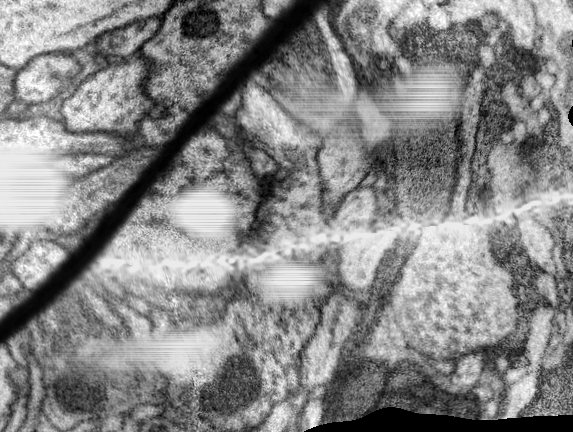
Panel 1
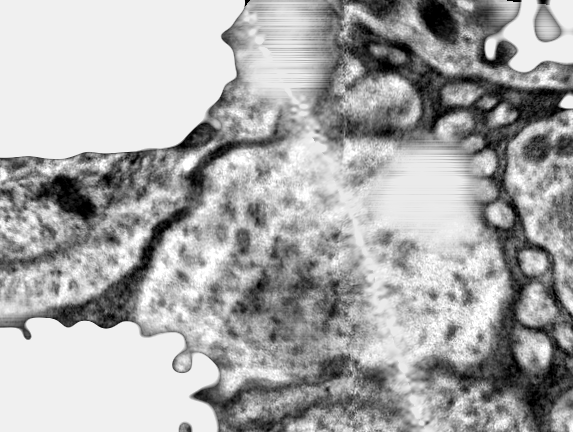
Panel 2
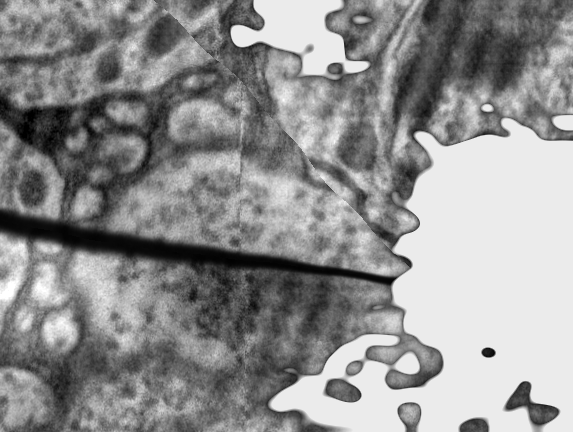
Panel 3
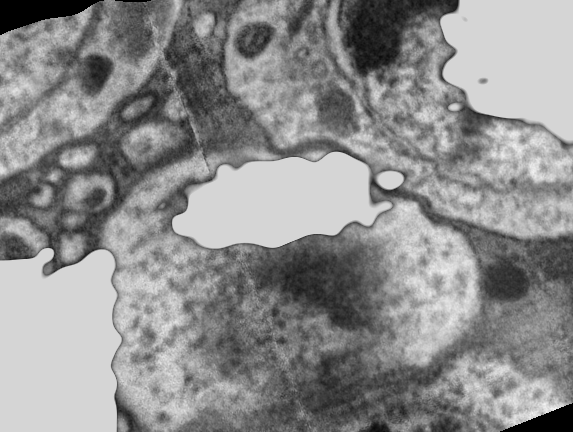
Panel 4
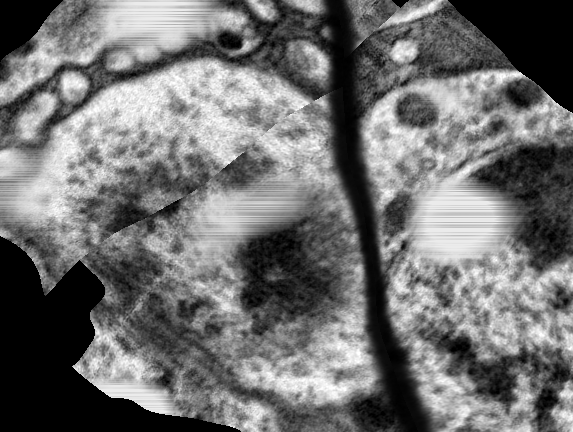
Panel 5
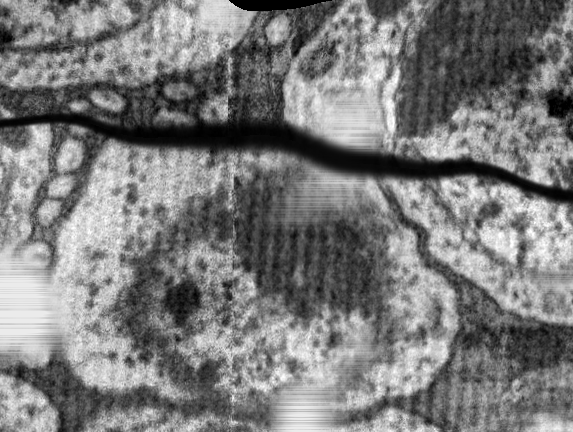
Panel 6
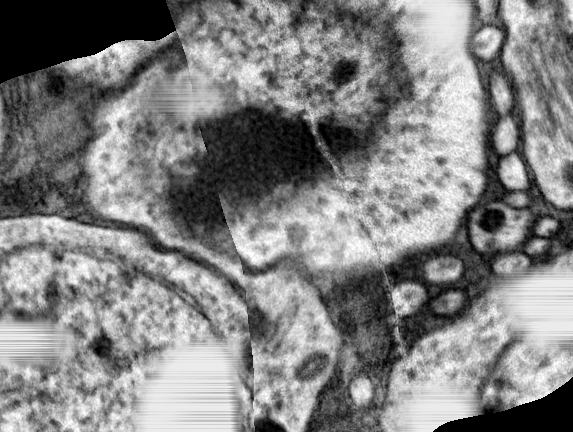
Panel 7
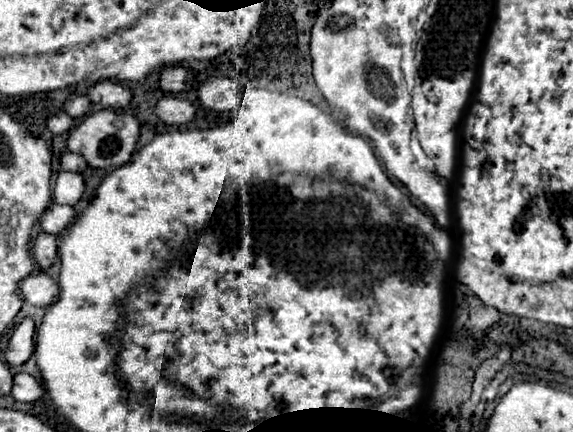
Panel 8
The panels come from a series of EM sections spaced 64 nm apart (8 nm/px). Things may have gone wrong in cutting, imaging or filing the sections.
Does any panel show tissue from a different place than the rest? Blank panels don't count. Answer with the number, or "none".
1

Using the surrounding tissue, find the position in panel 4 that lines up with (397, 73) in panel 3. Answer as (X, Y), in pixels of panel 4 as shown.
(349, 34)

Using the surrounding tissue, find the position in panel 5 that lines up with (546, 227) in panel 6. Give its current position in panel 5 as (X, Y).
(433, 408)

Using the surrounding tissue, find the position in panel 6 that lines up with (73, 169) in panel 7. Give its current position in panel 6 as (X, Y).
(471, 356)

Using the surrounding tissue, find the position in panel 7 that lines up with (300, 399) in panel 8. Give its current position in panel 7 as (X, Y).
(223, 7)

